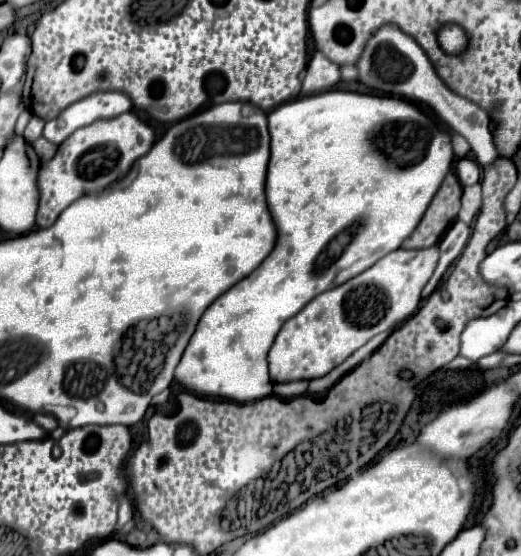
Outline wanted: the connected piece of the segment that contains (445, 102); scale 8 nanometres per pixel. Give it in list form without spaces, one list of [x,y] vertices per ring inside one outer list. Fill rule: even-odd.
[[[393,24],[383,26],[381,32],[371,36],[369,44],[365,46],[365,52],[361,54],[361,60],[357,62],[357,70],[359,70],[359,80],[369,88],[429,104],[433,108],[433,112],[439,116],[439,120],[443,120],[447,124],[447,128],[451,128],[467,138],[467,142],[471,144],[471,150],[475,152],[477,162],[481,166],[493,164],[493,160],[499,156],[495,150],[491,132],[489,132],[489,118],[487,118],[485,110],[481,110],[477,104],[473,104],[469,100],[463,100],[455,92],[451,92],[439,80],[427,54],[419,48],[419,44],[411,36],[403,34],[397,26],[393,26]]]

